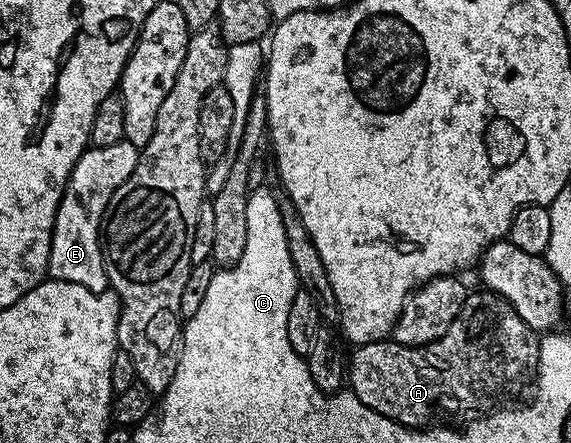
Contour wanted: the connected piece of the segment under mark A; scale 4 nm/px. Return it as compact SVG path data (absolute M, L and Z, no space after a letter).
M480 289L480 292L469 294L466 302L462 305L462 313L458 313L458 317L454 317L454 325L450 325L450 329L446 329L446 333L442 333L442 337L438 337L438 341L427 343L424 347L414 347L404 341L393 341L391 338L382 337L373 343L362 343L355 348L356 351L346 363L346 383L347 386L356 394L358 401L362 401L362 405L366 405L370 409L374 409L378 413L382 413L386 417L390 417L394 421L398 421L404 427L427 427L435 424L437 421L448 421L451 415L464 415L471 407L480 407L483 403L488 403L507 383L512 383L515 379L520 379L528 370L535 368L540 361L540 339L537 332L532 330L530 325L526 325L526 321L522 321L522 317L518 317L518 313L510 304L500 295L494 295L487 289Z

